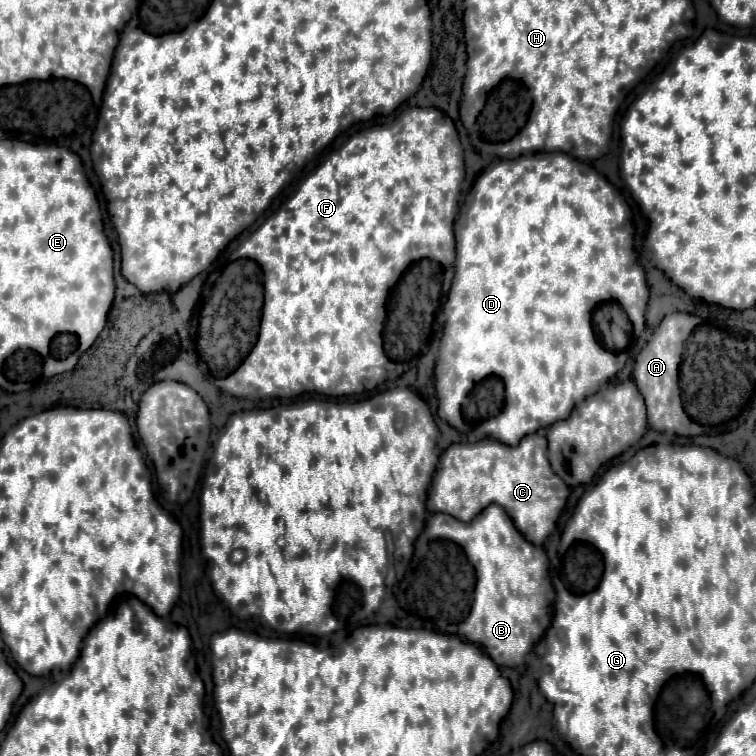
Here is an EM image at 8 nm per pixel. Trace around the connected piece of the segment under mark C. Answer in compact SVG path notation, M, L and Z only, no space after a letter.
M536 432L524 436L516 446L488 438L474 444L452 444L440 456L426 506L430 512L448 512L456 520L472 520L488 504L498 504L528 542L542 546L554 530L568 494L568 486L548 464L546 438Z

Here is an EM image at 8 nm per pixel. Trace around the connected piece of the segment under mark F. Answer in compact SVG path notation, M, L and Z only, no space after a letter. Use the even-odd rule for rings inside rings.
M408 108L389 124L375 125L353 135L348 144L332 152L326 162L304 180L288 205L274 212L254 232L234 239L228 256L236 262L222 270L210 300L202 308L198 328L198 348L202 348L202 358L210 374L214 378L226 376L216 380L222 392L250 400L294 398L310 392L340 398L374 390L378 384L404 374L404 366L400 364L412 366L418 360L418 374L424 372L422 394L434 402L432 368L440 328L430 330L430 326L440 300L442 268L448 270L454 264L454 218L460 184L464 180L462 148L456 136L456 128L444 112L436 108ZM428 338L432 340L432 354L424 360Z

